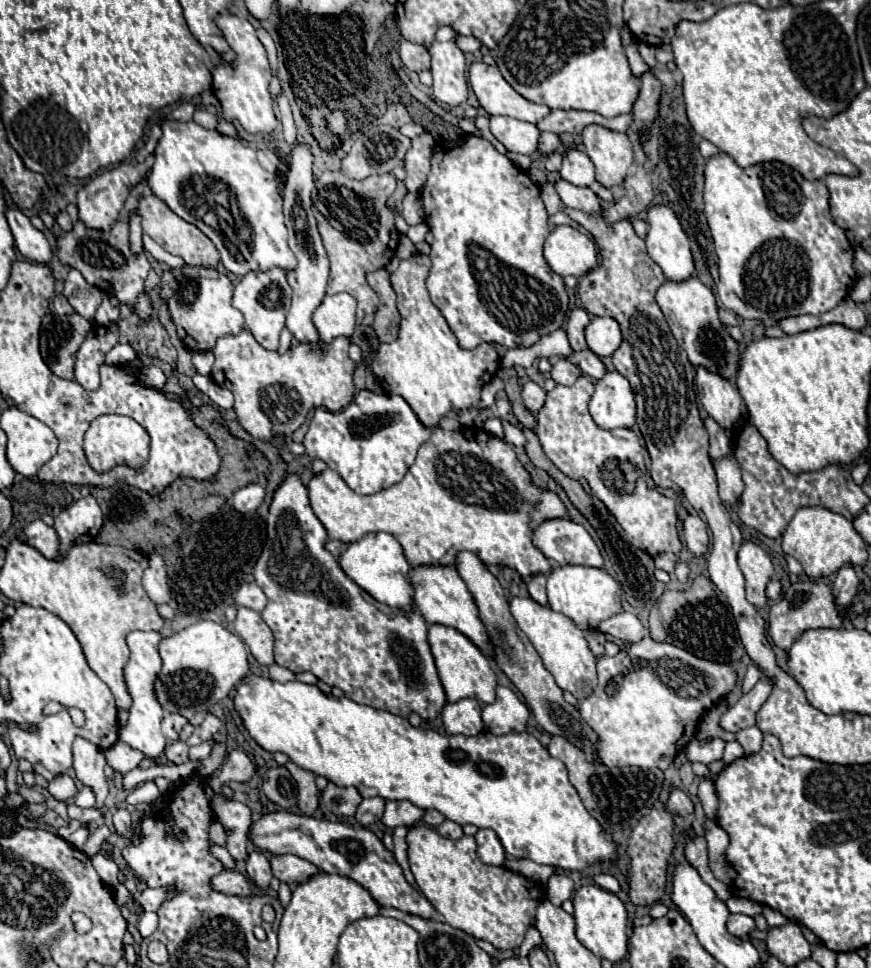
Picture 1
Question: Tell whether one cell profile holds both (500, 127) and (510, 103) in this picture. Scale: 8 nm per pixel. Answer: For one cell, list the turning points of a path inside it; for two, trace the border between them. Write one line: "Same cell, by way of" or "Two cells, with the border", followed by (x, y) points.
Two cells, with the border (489, 116), (508, 116), (511, 118), (516, 118), (517, 120), (532, 122), (533, 124), (537, 125)

